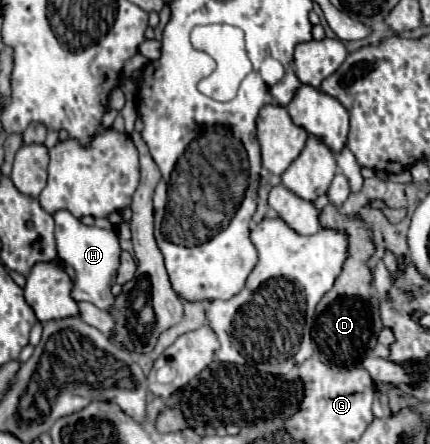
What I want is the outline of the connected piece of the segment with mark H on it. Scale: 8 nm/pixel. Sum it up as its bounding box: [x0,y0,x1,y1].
[55,211,119,311]

